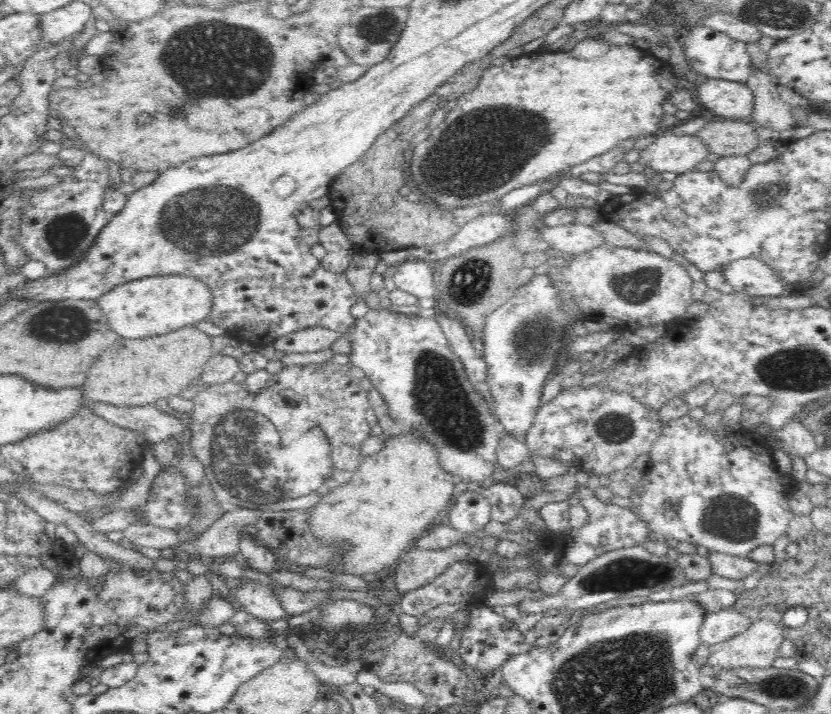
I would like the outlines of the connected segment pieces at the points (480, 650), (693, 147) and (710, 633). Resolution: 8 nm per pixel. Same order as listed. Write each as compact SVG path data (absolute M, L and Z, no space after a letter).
M484 605L470 609L469 622L461 630L460 647L457 650L464 664L472 666L478 673L488 673L502 668L506 660L510 660L516 654L530 652L537 646L524 642L524 636L513 622L506 620L504 616L496 614L492 608Z
M666 131L656 134L654 142L640 152L638 161L656 172L675 172L678 175L694 171L694 167L707 160L708 147L696 135L677 135Z
M732 607L707 613L699 630L701 644L711 647L724 640L730 640L733 636L738 636L740 632L748 630L752 623L751 618Z

